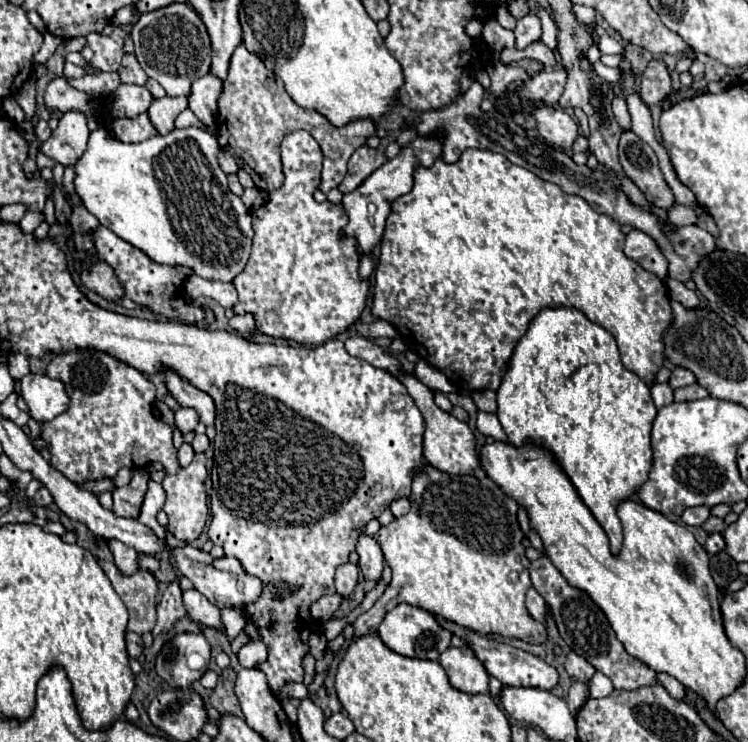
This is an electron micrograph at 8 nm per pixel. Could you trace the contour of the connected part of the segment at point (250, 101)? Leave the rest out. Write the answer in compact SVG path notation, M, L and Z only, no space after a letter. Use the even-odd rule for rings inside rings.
M240 44L232 54L228 78L224 80L224 92L218 102L220 148L228 150L230 156L236 160L238 168L246 170L252 176L256 188L264 192L272 192L278 186L282 186L280 142L286 134L296 130L310 132L324 152L324 168L322 168L322 182L320 182L320 190L324 194L342 182L342 178L346 176L346 164L350 156L358 148L366 146L366 140L370 136L376 136L374 122L366 122L366 120L352 122L350 126L338 130L336 126L330 126L330 122L326 122L322 114L298 106L284 90L282 80L276 78L274 72L266 70L262 60L256 54L250 54Z

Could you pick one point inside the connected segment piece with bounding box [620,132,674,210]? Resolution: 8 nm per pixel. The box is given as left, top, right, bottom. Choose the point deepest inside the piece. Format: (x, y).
(643, 170)

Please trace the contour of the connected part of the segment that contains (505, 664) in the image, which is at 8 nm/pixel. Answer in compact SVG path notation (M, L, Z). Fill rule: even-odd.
M438 618L440 626L444 630L448 630L450 634L462 638L466 642L466 646L476 654L476 658L482 662L482 666L486 668L486 672L494 678L498 678L504 686L516 686L516 688L540 688L540 690L554 690L558 686L558 672L554 666L546 664L542 658L530 654L530 652L524 652L516 646L510 646L506 642L498 642L498 640L492 640L492 638L486 638L486 636L480 636L468 628L462 628L450 620L442 620Z

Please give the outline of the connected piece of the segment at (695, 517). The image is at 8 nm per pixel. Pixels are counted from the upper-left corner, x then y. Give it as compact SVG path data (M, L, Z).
M698 506L694 510L684 510L684 514L682 514L682 520L688 526L702 526L708 518L710 518L710 508L706 508L706 506Z

